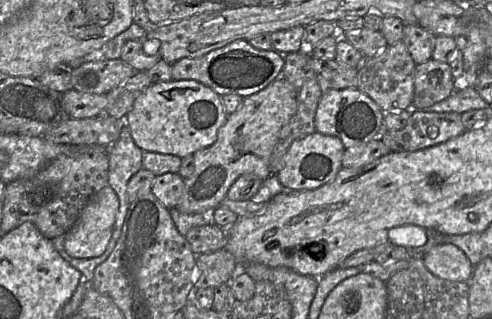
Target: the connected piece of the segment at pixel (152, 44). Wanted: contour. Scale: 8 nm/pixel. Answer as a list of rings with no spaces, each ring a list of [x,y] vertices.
[[[149,37],[129,40],[122,47],[121,59],[136,72],[147,71],[161,60],[160,41]]]

